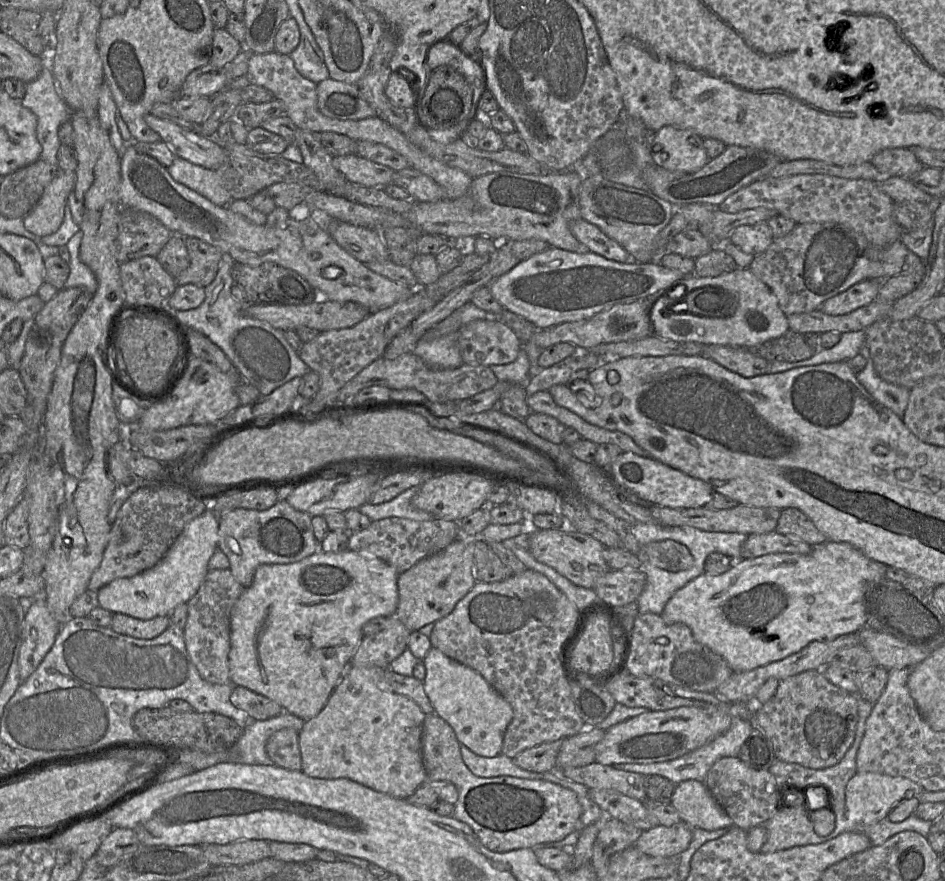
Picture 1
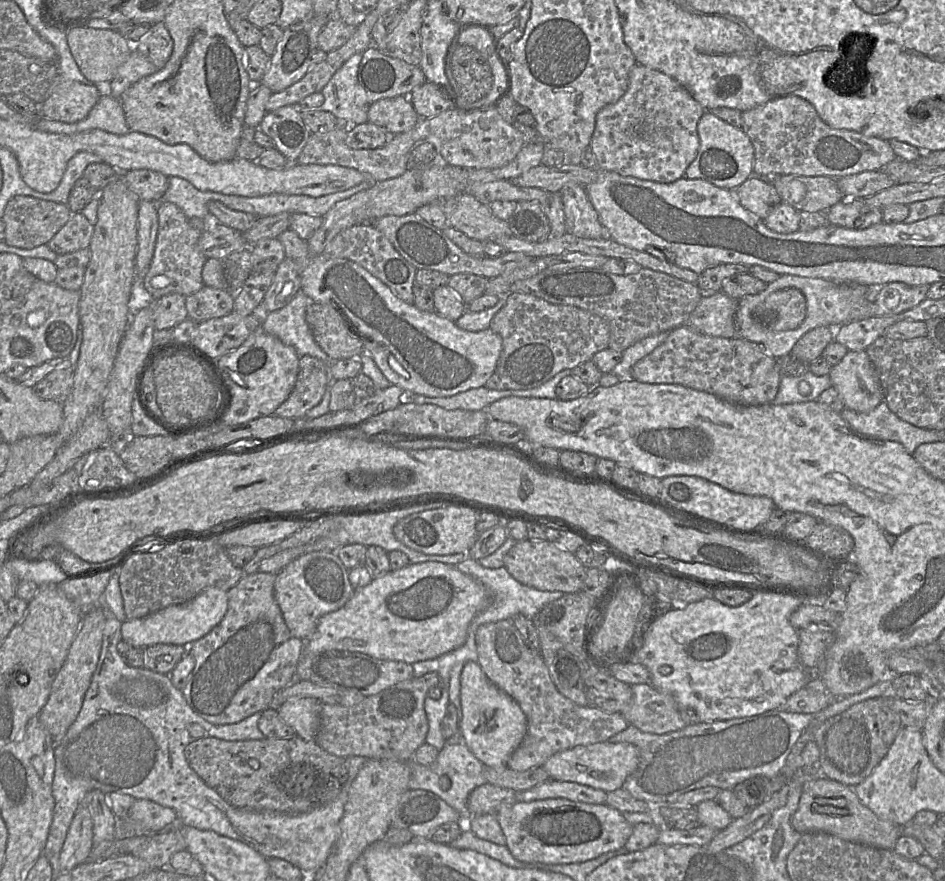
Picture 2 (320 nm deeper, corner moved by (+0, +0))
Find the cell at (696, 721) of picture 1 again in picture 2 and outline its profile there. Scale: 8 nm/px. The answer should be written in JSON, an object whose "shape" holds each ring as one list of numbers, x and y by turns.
{"shape":[[606,741,558,752,551,756,542,767,552,780,575,782,608,793,623,787,626,779,637,769,638,763,639,751,635,745,627,742]]}

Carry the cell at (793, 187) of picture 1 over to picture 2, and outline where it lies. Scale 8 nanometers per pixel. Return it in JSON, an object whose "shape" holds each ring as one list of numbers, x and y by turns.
{"shape":[[751,176,734,192,742,207,762,220,782,203,782,199,772,183,760,176]]}

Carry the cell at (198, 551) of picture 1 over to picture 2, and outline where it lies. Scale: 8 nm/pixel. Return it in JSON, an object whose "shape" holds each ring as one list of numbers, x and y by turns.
{"shape":[[208,587,185,603,169,606,144,618,126,619,121,624,122,640,138,648,157,644,190,646,215,628,225,616,227,609,228,592]]}

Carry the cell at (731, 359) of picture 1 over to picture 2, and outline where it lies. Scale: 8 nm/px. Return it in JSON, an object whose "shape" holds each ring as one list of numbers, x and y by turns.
{"shape":[[686,325,670,331,662,344,632,368,632,378,639,382,680,384,745,406,772,403,781,377,776,358,765,352,759,344,740,337,705,335]]}

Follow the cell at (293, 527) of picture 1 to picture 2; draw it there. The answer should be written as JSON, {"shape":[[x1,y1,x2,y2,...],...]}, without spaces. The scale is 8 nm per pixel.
{"shape":[[316,551,304,554,276,574,274,597,290,632,307,641,315,632,318,620,342,608,354,595,349,581,349,569,341,562,336,551]]}

